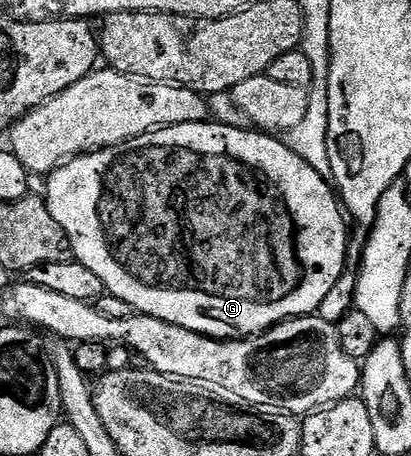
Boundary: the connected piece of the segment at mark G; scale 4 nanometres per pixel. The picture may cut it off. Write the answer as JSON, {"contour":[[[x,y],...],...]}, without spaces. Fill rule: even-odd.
{"contour":[[[216,122],[171,124],[158,128],[155,132],[149,132],[146,136],[129,140],[125,144],[118,144],[116,148],[100,148],[98,152],[88,152],[86,156],[76,156],[68,164],[62,164],[56,171],[48,173],[43,199],[45,205],[51,210],[51,218],[55,218],[55,222],[59,222],[59,226],[64,230],[68,247],[73,247],[74,254],[72,253],[72,255],[75,257],[76,263],[87,266],[87,270],[91,270],[91,274],[95,274],[95,278],[99,278],[105,283],[105,291],[108,295],[127,302],[128,306],[133,308],[134,313],[150,316],[151,318],[159,318],[171,326],[179,326],[183,330],[189,330],[200,336],[209,336],[213,340],[245,340],[248,336],[257,336],[261,332],[266,332],[268,328],[273,328],[276,324],[282,324],[284,320],[294,320],[297,316],[314,315],[319,302],[323,302],[323,298],[327,298],[327,293],[331,291],[331,286],[335,286],[335,282],[339,282],[341,273],[346,271],[347,268],[345,256],[347,257],[350,238],[347,228],[345,232],[347,216],[339,203],[338,193],[331,187],[330,181],[326,177],[321,176],[313,166],[309,166],[303,158],[299,158],[298,154],[293,153],[285,145],[284,139],[278,138],[273,134],[266,134],[260,130],[250,130],[248,127],[233,128],[231,125]],[[269,212],[281,212],[281,224],[279,221],[273,220],[273,216]]]}

